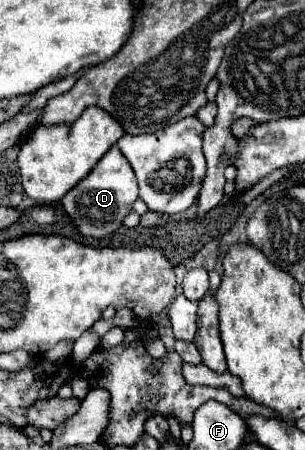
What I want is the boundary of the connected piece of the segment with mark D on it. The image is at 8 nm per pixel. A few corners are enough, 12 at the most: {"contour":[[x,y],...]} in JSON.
{"contour":[[113,145],[61,203],[85,237],[119,229],[137,181]]}

